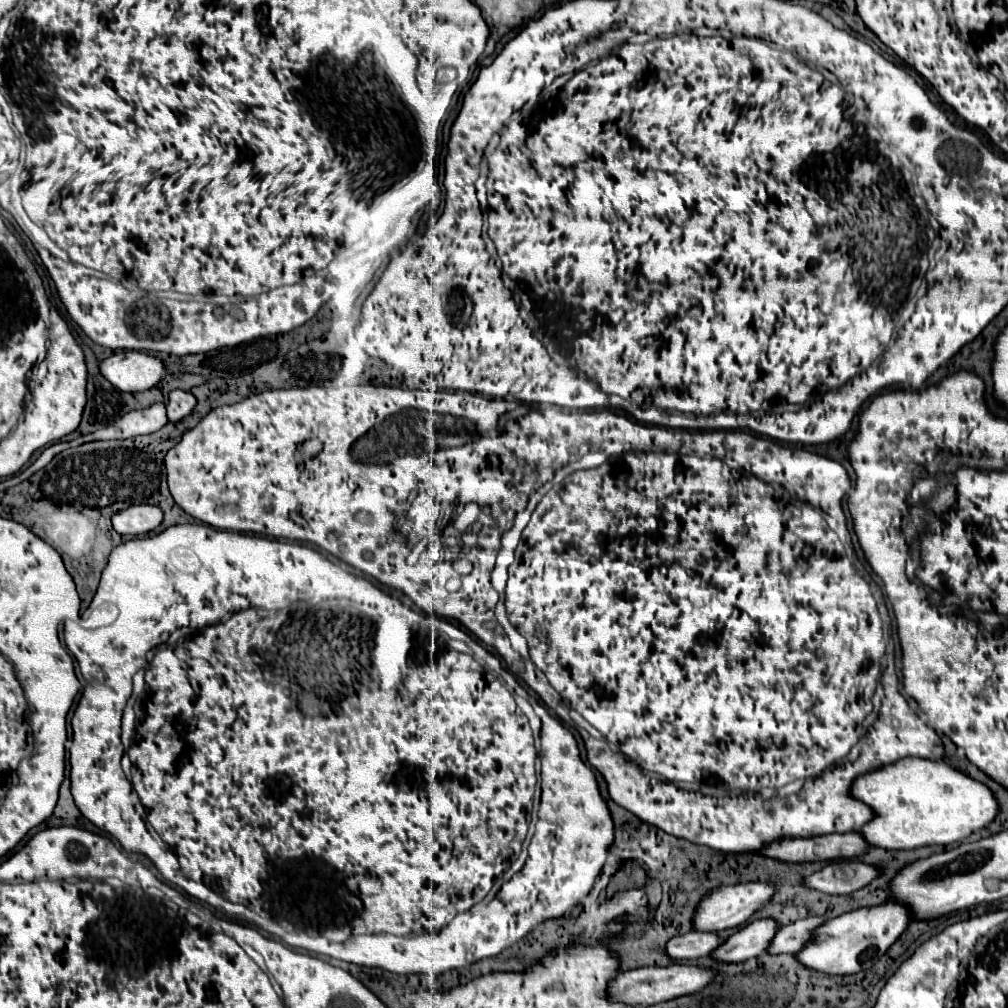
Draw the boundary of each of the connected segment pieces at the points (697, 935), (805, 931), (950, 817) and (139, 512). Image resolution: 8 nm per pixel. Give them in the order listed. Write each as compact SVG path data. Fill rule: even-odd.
M690 931L668 941L666 953L672 959L698 959L718 949L722 939L710 931Z
M806 917L792 925L784 925L776 933L768 953L798 953L808 941L812 941L812 933L820 925L824 925L824 917Z
M906 757L904 761L896 761L896 765L884 765L884 769L878 769L876 773L858 777L852 785L852 795L876 811L874 821L870 821L858 833L862 833L870 845L884 849L916 849L924 845L956 843L990 825L1000 813L996 795L984 783L952 769L944 761L930 761L920 757Z
M132 505L112 517L112 525L120 535L146 535L160 527L164 513L157 505Z

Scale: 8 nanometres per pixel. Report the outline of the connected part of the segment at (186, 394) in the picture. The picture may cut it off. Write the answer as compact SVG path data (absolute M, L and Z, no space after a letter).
M182 389L170 391L168 403L166 403L168 419L170 421L180 421L188 413L192 413L192 409L196 407L196 403L198 403L198 399L190 391L182 391Z

